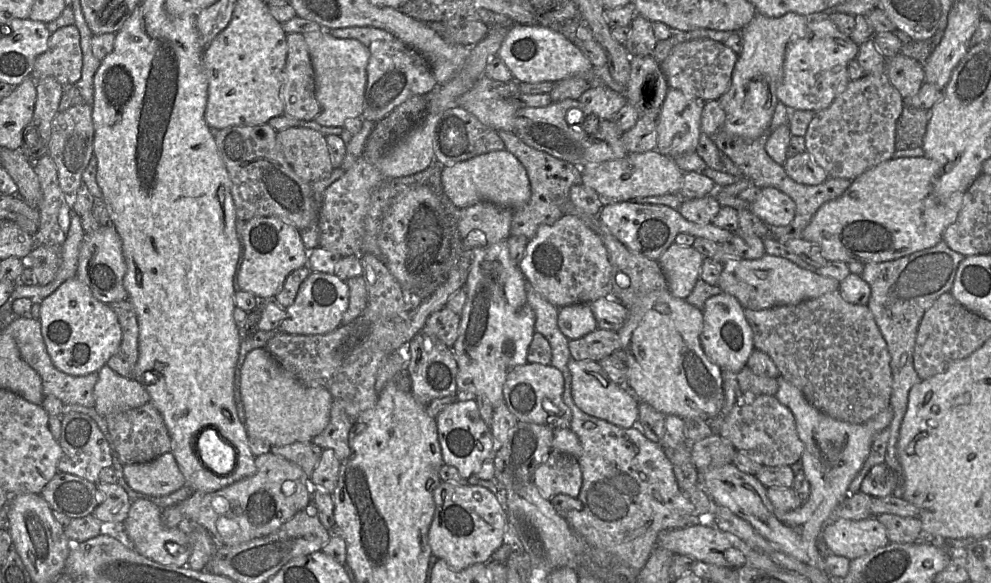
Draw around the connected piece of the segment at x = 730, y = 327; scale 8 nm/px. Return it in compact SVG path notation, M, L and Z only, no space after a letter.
M725 292L707 299L702 310L703 327L699 335L700 344L707 358L722 370L739 372L755 349L753 334L743 308L738 300Z

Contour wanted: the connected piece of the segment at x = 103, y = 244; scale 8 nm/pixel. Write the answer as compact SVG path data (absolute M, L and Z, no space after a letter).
M101 226L95 232L84 234L78 255L76 277L91 289L95 298L105 304L128 300L128 293L123 285L125 273L122 241L114 226Z

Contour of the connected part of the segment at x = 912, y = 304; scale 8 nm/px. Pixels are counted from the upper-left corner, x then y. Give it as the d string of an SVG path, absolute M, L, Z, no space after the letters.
M940 241L931 248L895 260L867 263L861 274L861 278L869 284L871 291L867 306L874 316L891 356L890 408L893 411L893 419L889 426L890 437L885 463L895 472L899 481L902 480L902 466L897 455L900 428L907 410L909 392L914 385L922 381L914 368L913 358L918 327L924 313L934 302L942 294L951 291L958 266L965 257Z

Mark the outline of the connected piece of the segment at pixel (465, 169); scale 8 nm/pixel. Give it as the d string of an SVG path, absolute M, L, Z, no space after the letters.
M507 150L492 151L472 159L445 166L441 172L444 193L459 209L480 201L517 210L531 196L530 182L526 170L518 159Z

